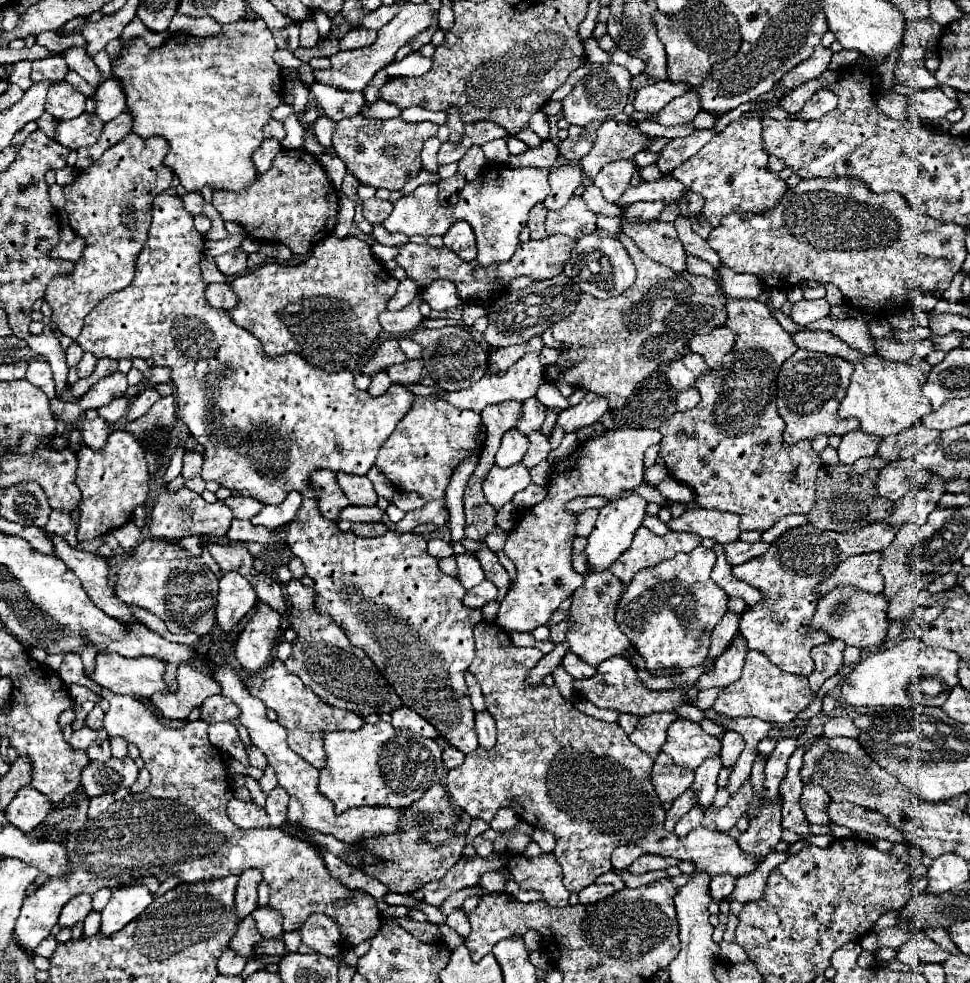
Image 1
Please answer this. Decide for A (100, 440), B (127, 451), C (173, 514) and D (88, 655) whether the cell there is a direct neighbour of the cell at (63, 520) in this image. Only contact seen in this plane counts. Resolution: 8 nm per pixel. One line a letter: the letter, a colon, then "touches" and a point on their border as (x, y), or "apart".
A: apart
B: touches (75, 535)
C: apart
D: apart

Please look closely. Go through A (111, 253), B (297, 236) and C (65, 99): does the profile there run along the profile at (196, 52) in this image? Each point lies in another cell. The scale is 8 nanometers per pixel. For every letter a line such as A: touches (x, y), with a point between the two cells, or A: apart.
A: touches (167, 151)
B: touches (239, 191)
C: apart

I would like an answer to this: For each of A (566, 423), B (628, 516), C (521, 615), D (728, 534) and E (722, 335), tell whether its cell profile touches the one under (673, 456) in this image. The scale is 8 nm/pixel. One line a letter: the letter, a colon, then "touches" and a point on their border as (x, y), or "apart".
A: apart
B: apart
C: touches (661, 437)
D: touches (725, 511)
E: touches (731, 349)

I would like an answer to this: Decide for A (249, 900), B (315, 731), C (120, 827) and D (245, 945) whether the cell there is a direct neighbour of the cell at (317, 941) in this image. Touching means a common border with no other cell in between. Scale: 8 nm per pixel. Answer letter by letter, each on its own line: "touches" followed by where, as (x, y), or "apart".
A: apart
B: apart
C: touches (327, 916)
D: apart

